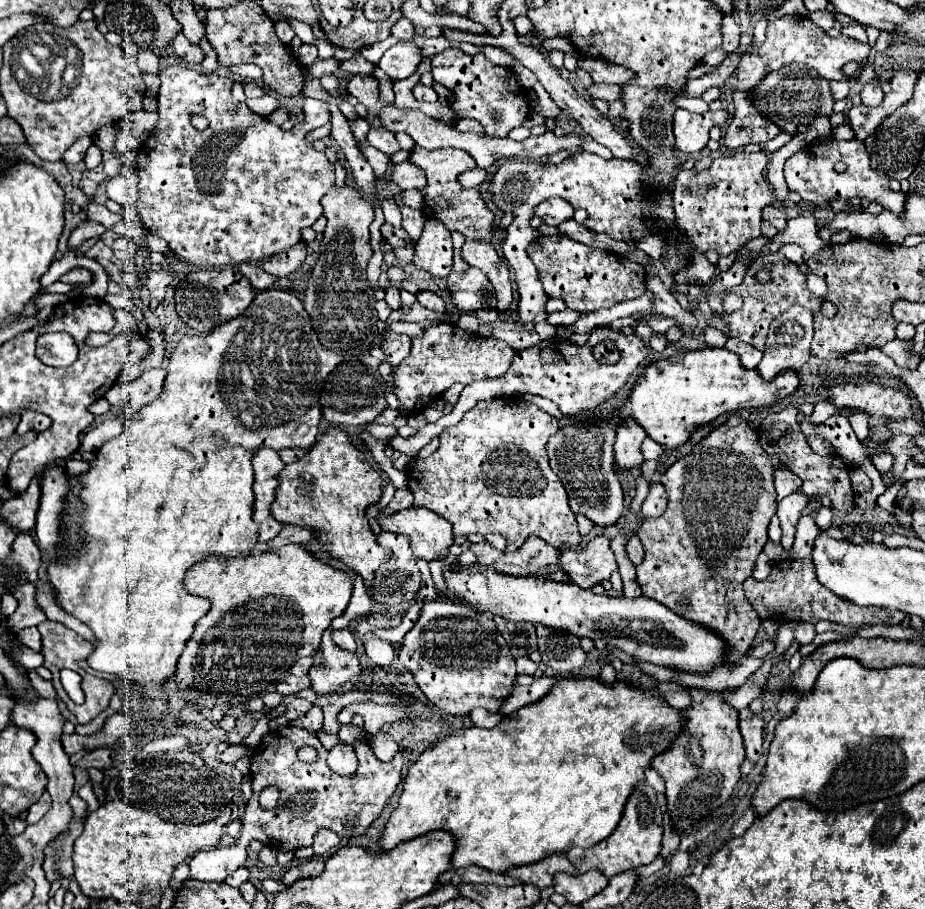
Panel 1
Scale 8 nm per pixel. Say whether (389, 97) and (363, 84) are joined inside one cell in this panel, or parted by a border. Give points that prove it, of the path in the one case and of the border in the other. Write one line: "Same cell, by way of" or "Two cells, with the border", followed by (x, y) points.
Two cells, with the border (373, 75), (379, 82), (380, 100), (382, 102), (382, 105)

